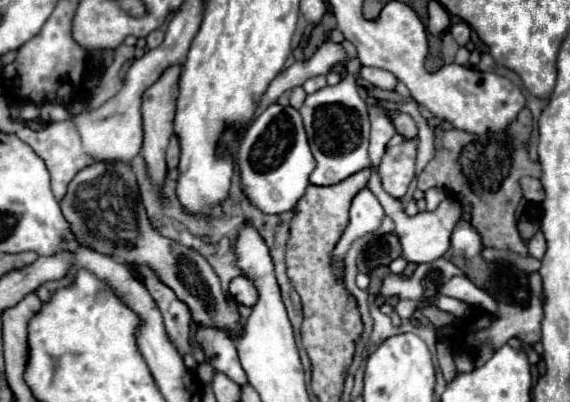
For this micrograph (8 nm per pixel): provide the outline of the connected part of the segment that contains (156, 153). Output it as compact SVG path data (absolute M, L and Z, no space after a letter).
M172 65L142 95L142 123L144 123L142 155L148 163L148 173L154 181L154 185L160 185L166 177L166 159L164 159L164 155L166 155L168 141L174 135L172 117L174 117L174 107L176 107L176 97L178 97L178 77L180 77L180 65Z

